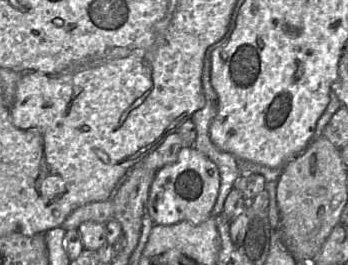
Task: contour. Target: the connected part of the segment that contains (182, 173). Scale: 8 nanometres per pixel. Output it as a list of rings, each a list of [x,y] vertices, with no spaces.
[[[183,146],[176,161],[155,174],[147,201],[149,215],[158,225],[173,225],[181,221],[201,224],[211,216],[219,188],[220,174],[217,166],[195,147]]]

